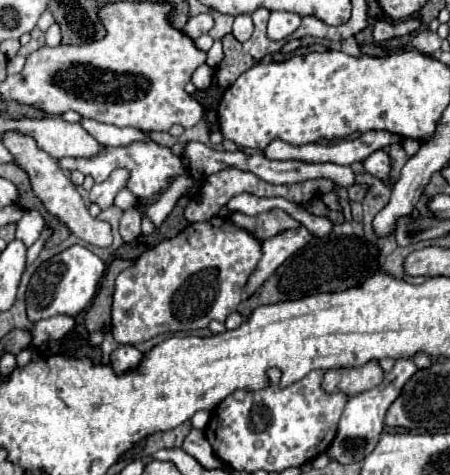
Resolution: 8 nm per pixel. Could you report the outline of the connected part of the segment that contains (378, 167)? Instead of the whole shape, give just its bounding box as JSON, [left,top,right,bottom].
[364,151,390,183]

